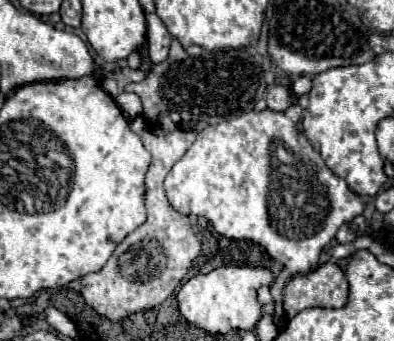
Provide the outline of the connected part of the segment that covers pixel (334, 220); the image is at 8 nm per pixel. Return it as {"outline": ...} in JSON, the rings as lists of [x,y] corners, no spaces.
{"outline":[[[263,110],[263,112],[247,112],[247,114],[241,114],[229,122],[221,122],[217,126],[207,126],[205,130],[201,130],[197,134],[197,140],[193,142],[193,146],[175,162],[175,166],[171,168],[171,172],[167,174],[165,178],[165,192],[167,192],[167,198],[171,202],[171,206],[189,216],[199,216],[199,218],[207,218],[213,228],[225,236],[225,238],[233,238],[233,240],[251,240],[255,244],[261,244],[267,254],[273,258],[273,260],[279,260],[283,266],[285,266],[285,272],[287,274],[307,274],[311,270],[315,270],[319,266],[319,256],[321,256],[321,250],[335,238],[337,230],[341,224],[353,220],[355,216],[359,216],[363,213],[364,204],[360,198],[357,198],[355,192],[349,190],[347,182],[339,176],[335,176],[323,162],[323,158],[311,148],[311,144],[307,142],[307,138],[297,130],[295,122],[289,120],[283,112],[273,112],[273,110]]]}

